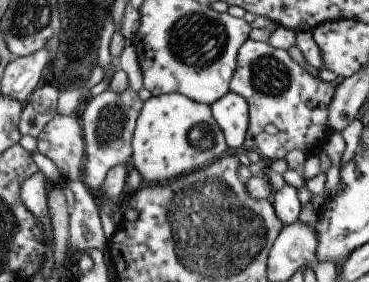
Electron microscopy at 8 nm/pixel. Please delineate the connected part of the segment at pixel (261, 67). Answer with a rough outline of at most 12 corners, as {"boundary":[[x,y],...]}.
{"boundary":[[244,40],[229,92],[246,100],[243,150],[267,163],[330,134],[337,86],[286,50]]}

